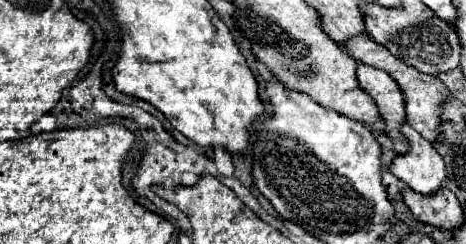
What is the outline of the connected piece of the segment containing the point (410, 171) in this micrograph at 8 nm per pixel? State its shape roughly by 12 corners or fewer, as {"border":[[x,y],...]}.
{"border":[[408,123],[400,131],[412,143],[390,171],[422,195],[448,181],[444,159]]}

